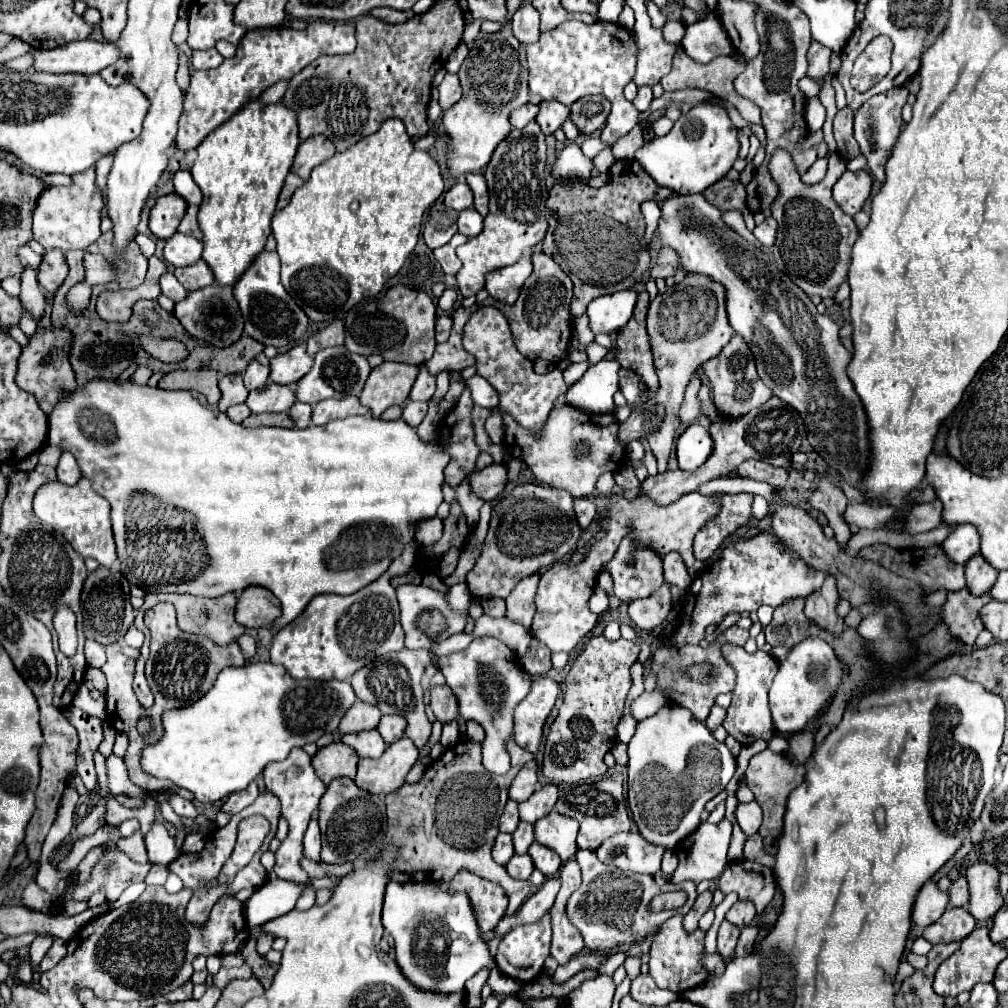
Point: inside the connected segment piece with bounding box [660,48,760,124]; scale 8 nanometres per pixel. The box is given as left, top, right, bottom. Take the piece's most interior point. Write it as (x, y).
(717, 76)

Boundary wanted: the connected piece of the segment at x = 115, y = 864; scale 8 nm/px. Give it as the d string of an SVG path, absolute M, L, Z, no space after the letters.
M108 848L106 858L94 868L88 884L76 884L74 898L88 900L94 890L100 886L106 888L106 898L110 902L118 900L118 896L132 882L142 882L150 870L150 864L136 864L126 854L116 848Z

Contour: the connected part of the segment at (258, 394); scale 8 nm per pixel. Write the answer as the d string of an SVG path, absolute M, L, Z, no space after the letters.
M266 384L262 390L252 390L246 398L246 406L252 412L286 412L296 402L292 388L280 384Z

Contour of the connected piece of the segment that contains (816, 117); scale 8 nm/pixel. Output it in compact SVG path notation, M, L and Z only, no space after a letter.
M808 98L806 100L806 126L810 128L810 132L816 132L822 128L826 120L826 110L820 104L818 98Z

